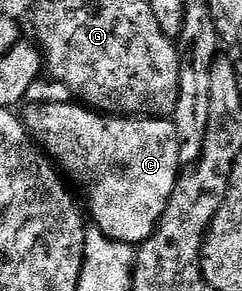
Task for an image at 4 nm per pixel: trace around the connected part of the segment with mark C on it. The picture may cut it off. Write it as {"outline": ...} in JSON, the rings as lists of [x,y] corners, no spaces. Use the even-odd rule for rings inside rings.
{"outline":[[[81,103],[70,104],[74,105],[38,105],[35,109],[30,109],[27,113],[24,113],[24,124],[31,138],[37,142],[42,152],[50,158],[51,162],[53,162],[71,182],[74,180],[80,188],[86,189],[86,197],[90,200],[90,213],[94,216],[93,224],[97,229],[100,230],[105,237],[110,237],[114,241],[122,241],[126,245],[137,247],[153,235],[155,229],[158,227],[159,221],[161,221],[164,215],[164,211],[168,207],[170,196],[172,196],[174,190],[178,188],[180,166],[178,163],[178,140],[176,139],[176,127],[174,126],[174,122],[170,119],[139,119],[136,117],[103,115]]]}

